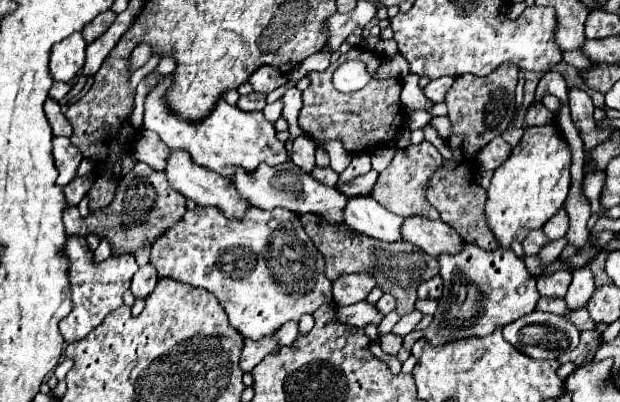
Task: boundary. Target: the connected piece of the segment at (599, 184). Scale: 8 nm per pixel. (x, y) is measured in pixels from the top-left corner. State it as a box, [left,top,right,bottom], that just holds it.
[584,171,604,216]

